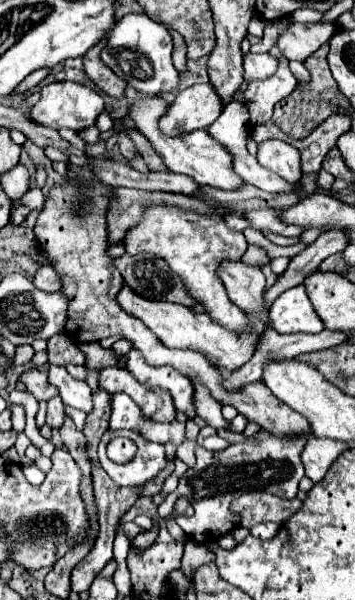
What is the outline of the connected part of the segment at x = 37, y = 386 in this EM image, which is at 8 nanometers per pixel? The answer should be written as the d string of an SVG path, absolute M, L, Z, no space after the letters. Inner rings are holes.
M37 368L25 370L25 372L21 372L19 380L25 384L27 392L31 392L37 400L49 400L49 398L57 396L57 388L47 382L47 372L43 372L43 370L37 370Z

